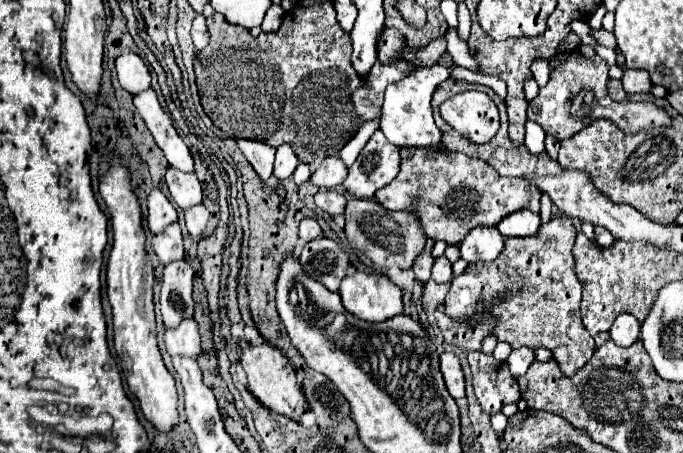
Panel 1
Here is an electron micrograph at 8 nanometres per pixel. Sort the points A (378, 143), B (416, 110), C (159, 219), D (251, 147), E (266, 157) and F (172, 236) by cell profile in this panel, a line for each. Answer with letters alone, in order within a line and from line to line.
A
B
C
D E
F

